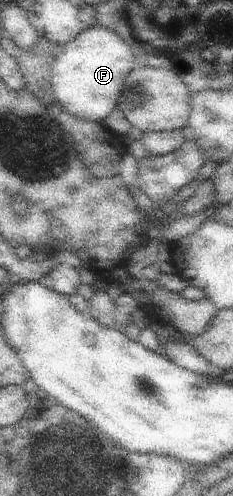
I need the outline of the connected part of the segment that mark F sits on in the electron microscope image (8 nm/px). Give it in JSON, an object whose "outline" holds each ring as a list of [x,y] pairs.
{"outline":[[[94,25],[65,43],[51,69],[51,85],[59,103],[80,119],[102,121],[119,104],[126,78],[136,68],[132,48],[113,29]]]}

